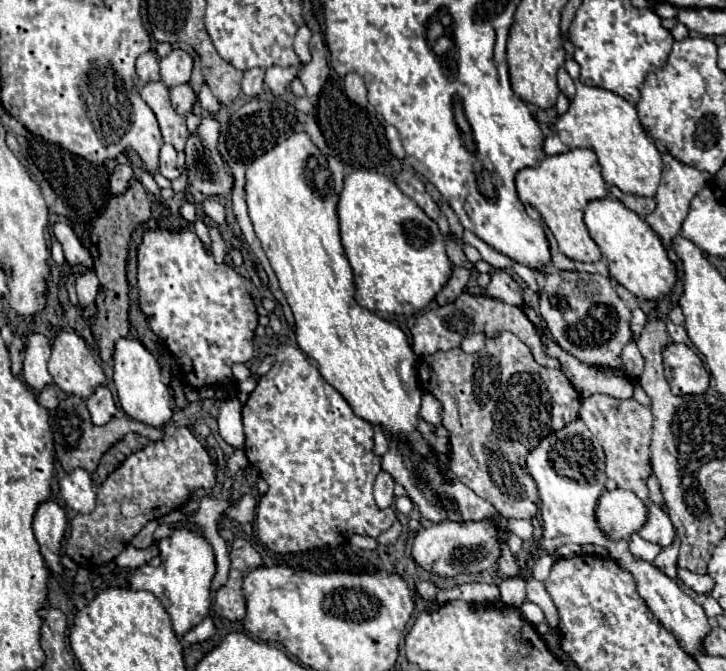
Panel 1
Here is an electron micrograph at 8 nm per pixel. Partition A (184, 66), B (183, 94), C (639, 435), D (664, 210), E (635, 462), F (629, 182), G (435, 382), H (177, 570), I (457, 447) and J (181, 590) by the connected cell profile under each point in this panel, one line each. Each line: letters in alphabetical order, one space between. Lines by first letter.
A
B
C E
D
F
G I
H J

